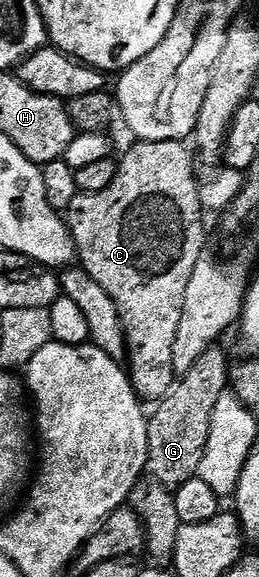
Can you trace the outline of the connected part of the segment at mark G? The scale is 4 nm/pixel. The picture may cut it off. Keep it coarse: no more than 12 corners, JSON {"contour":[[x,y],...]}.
{"contour":[[204,350],[148,420],[149,479],[198,475],[232,360]]}

